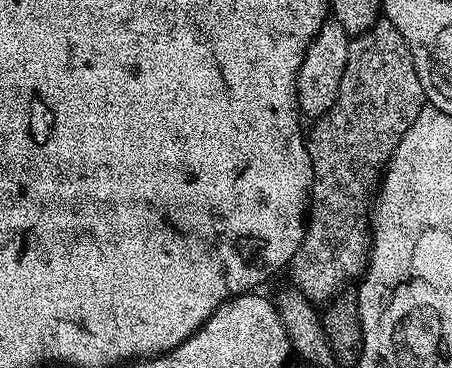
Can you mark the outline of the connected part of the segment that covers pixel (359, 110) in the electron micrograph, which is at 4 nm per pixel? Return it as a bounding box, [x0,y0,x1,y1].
[286,19,426,303]

